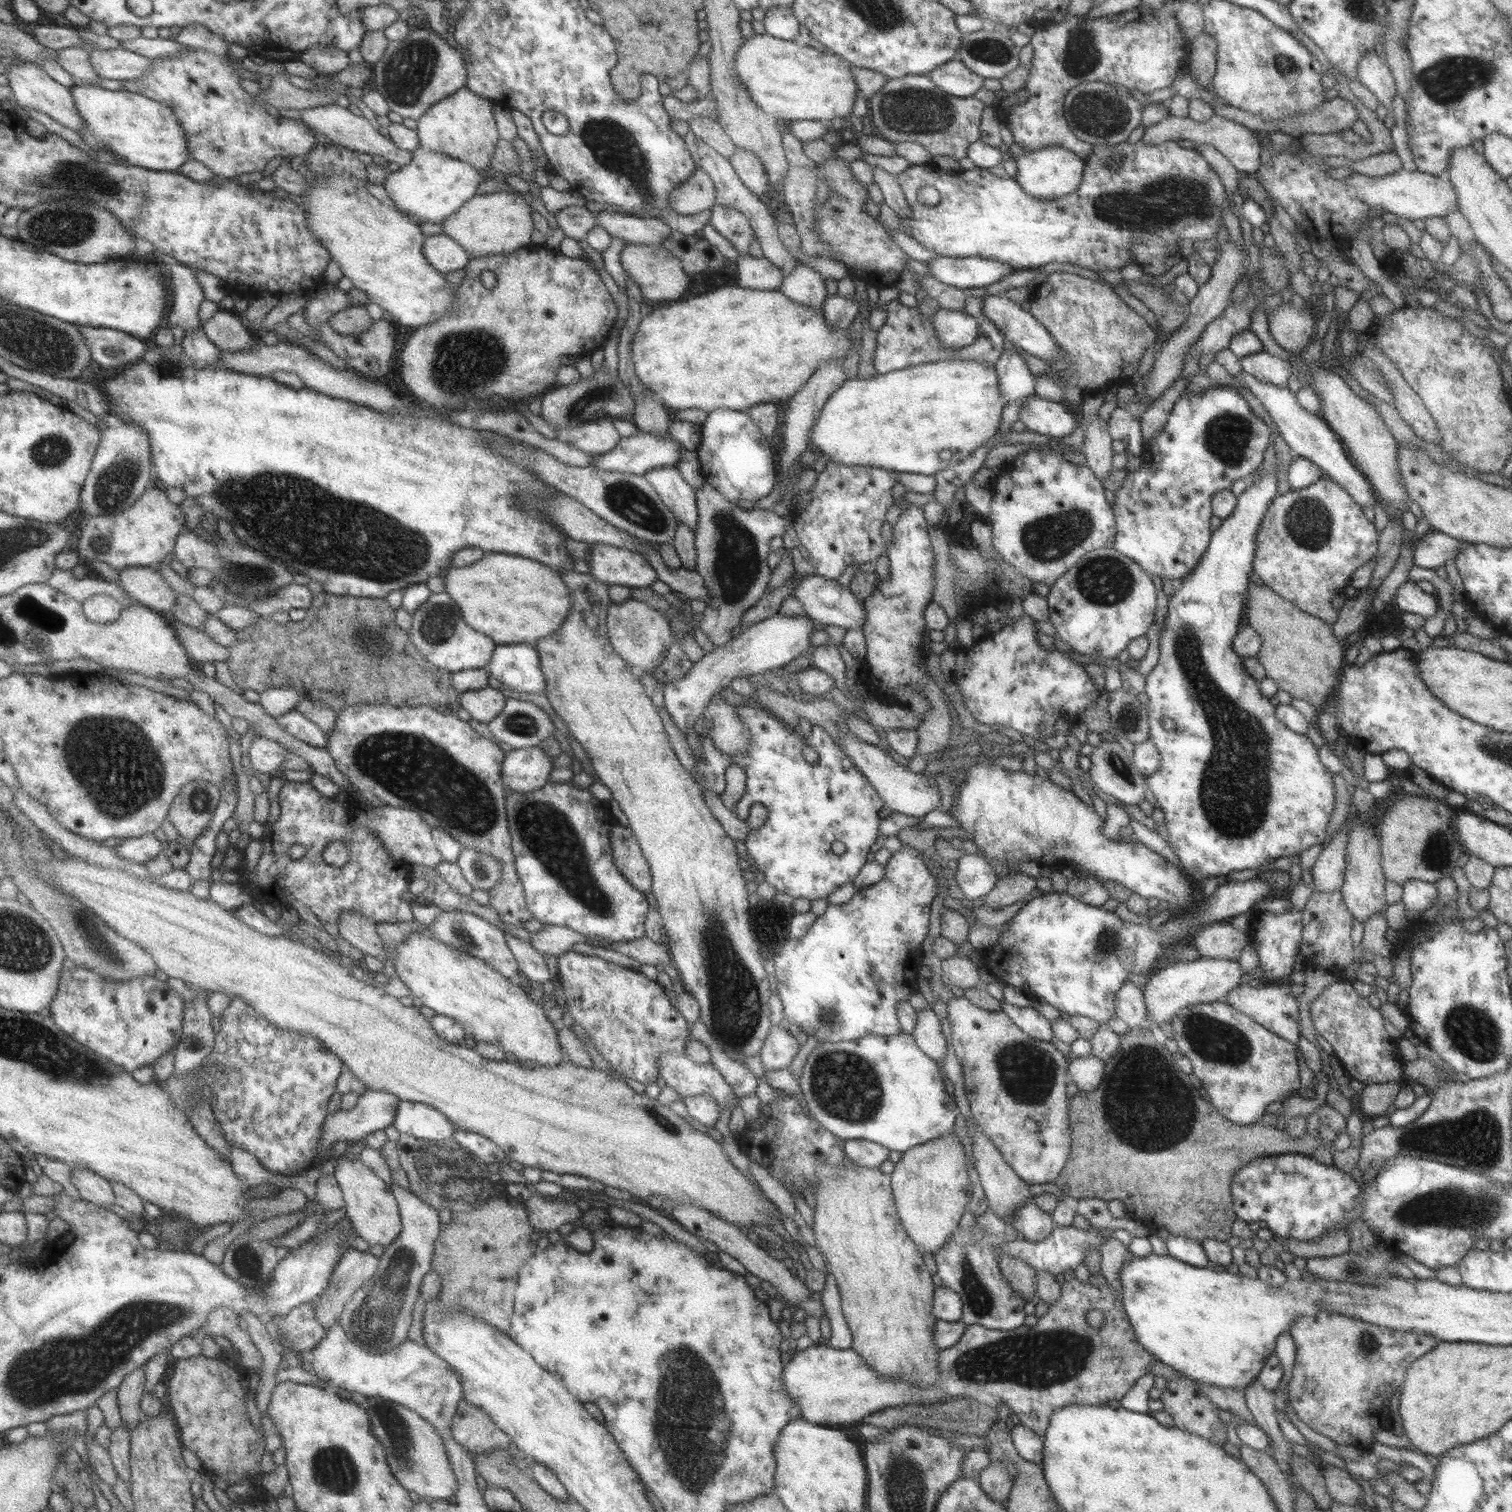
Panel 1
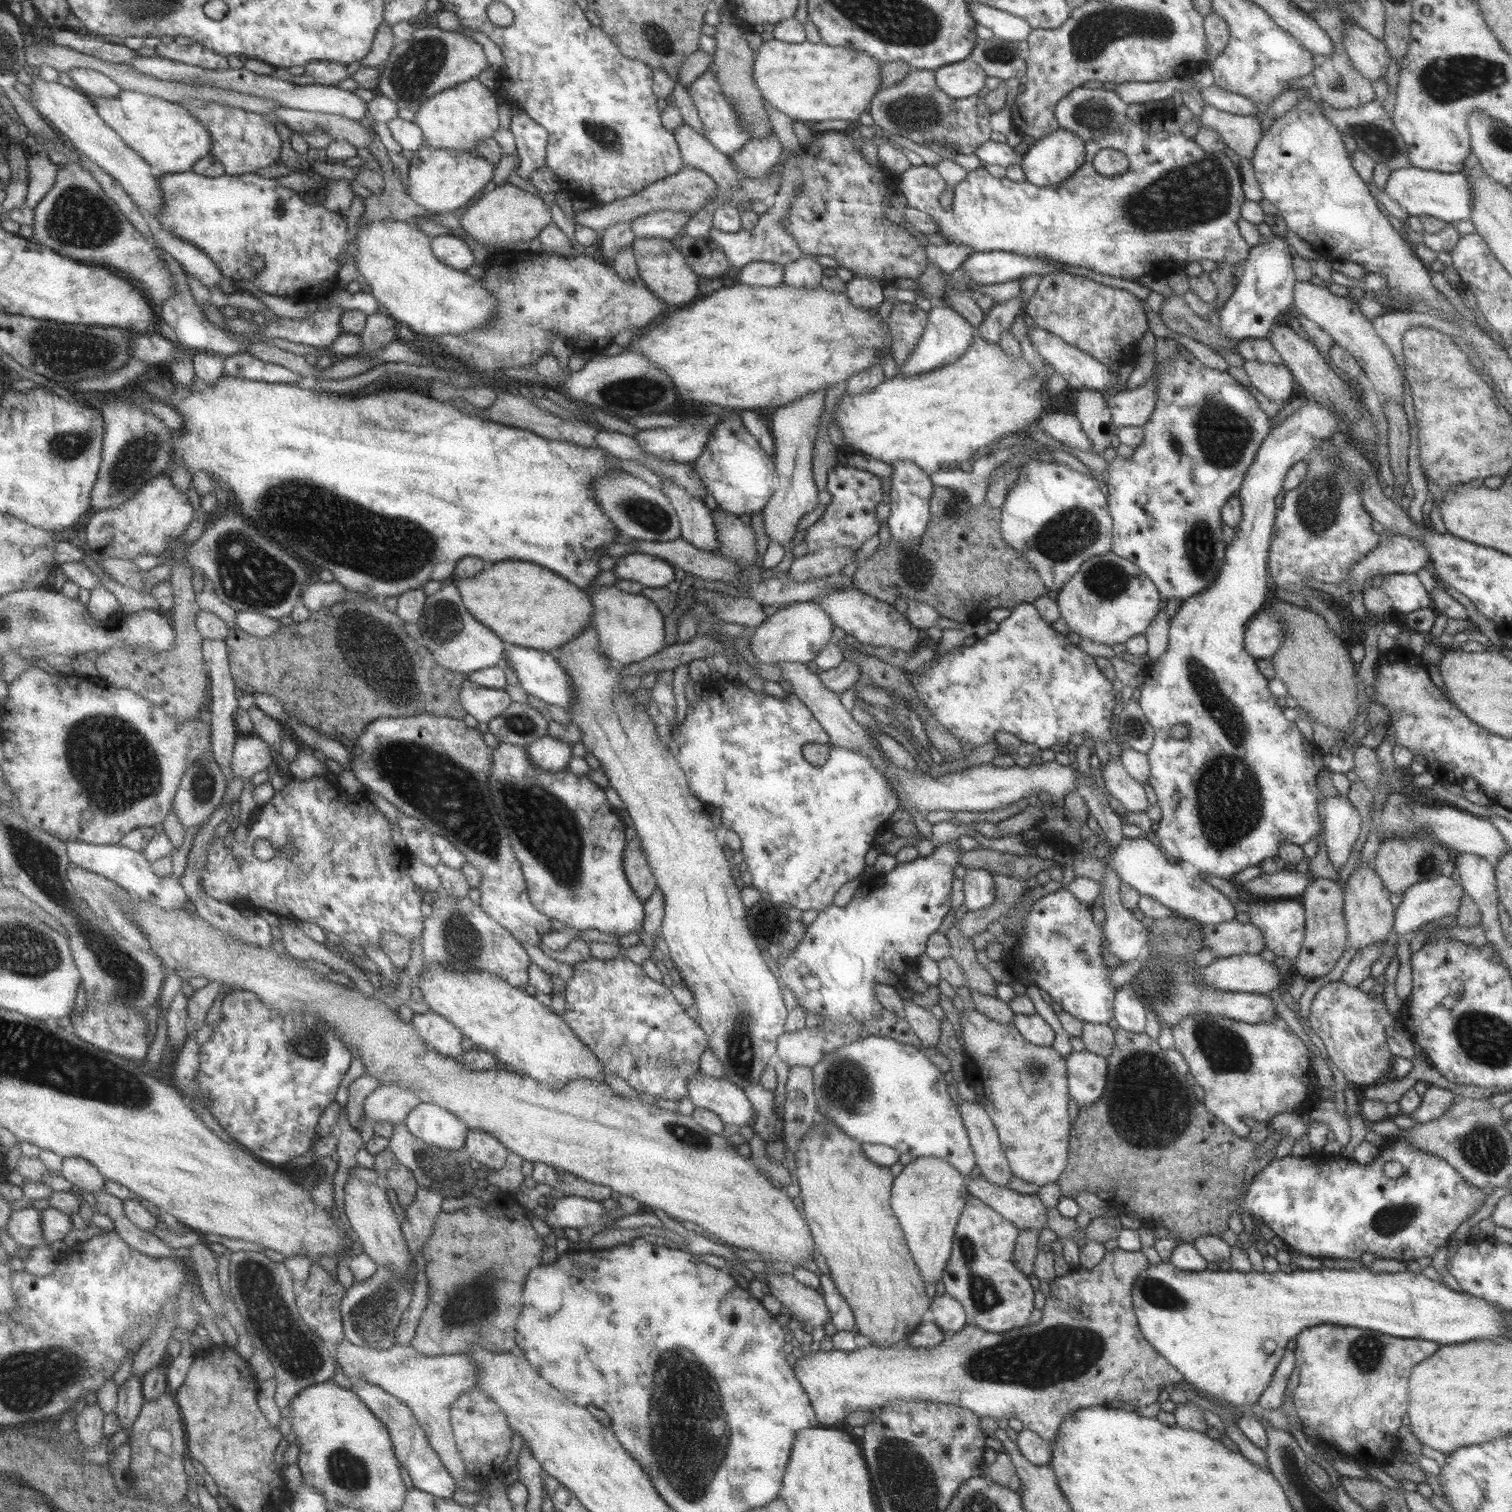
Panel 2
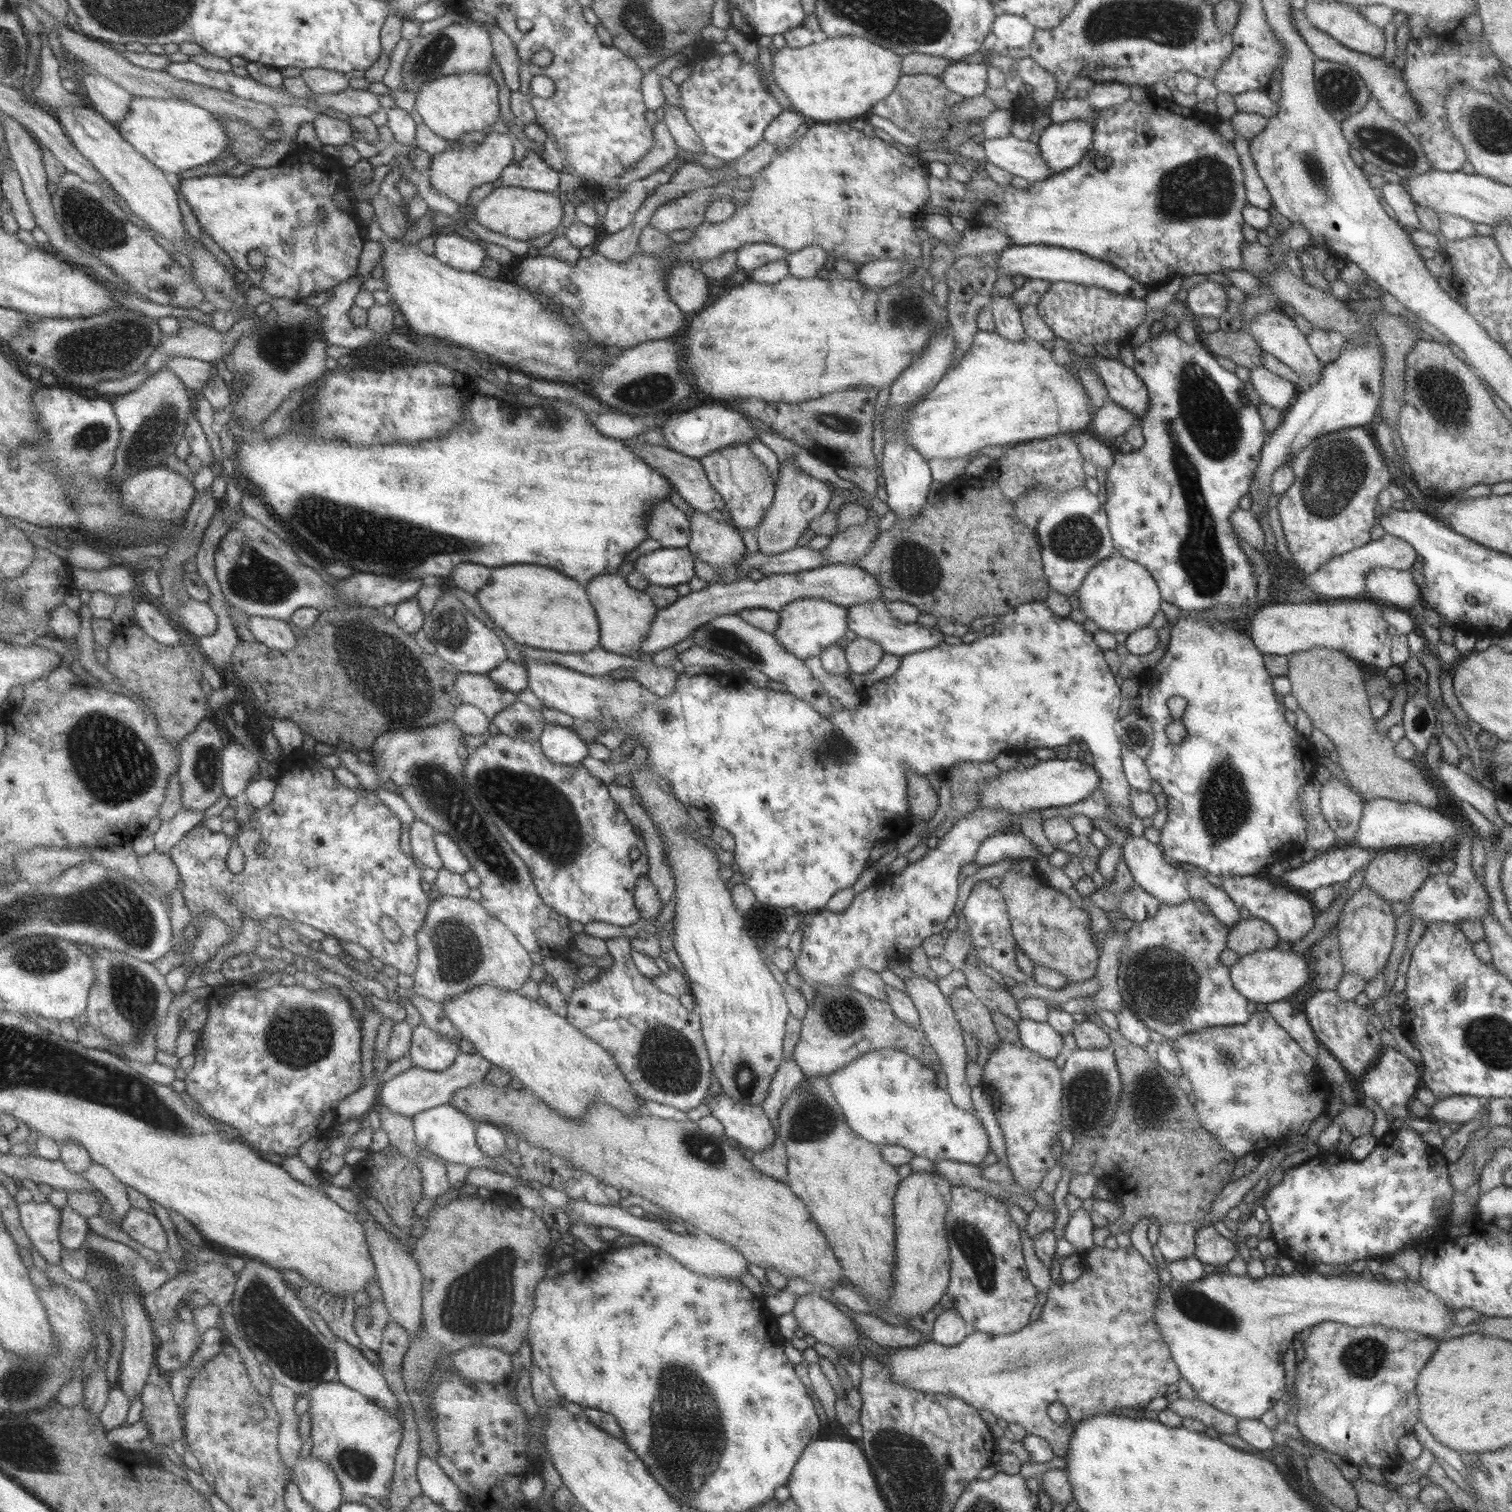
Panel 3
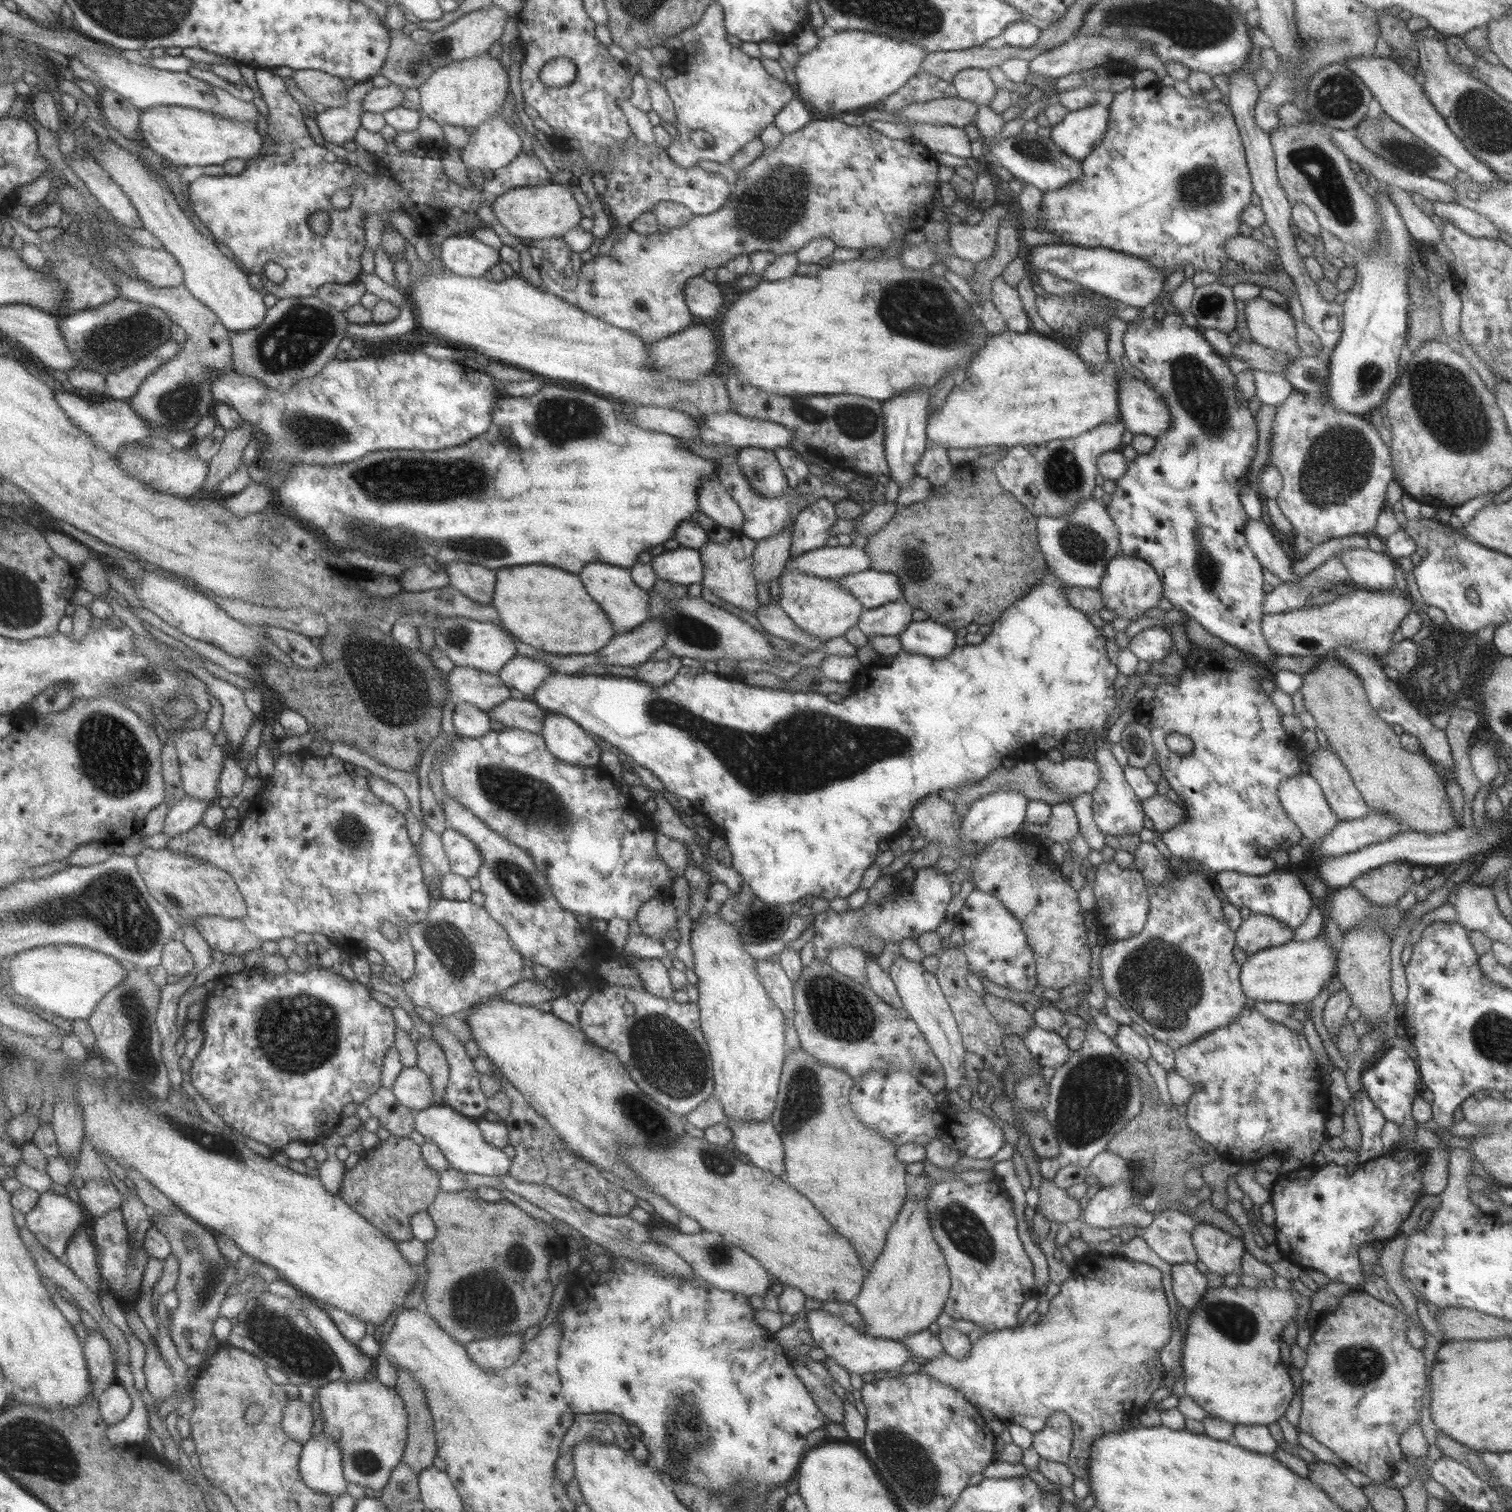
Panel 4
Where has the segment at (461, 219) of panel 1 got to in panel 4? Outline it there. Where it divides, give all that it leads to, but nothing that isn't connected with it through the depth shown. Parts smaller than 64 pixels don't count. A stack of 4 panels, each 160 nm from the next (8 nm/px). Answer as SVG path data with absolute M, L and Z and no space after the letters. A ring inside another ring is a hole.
M553 182L509 189L499 196L491 207L501 227L523 242L562 238L571 228L575 228L583 217L583 209L573 199L568 186Z

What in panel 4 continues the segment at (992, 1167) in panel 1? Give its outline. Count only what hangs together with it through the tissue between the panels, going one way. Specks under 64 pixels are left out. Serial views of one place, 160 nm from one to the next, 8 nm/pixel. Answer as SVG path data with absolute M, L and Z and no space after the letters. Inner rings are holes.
M900 954L891 963L888 975L901 999L902 1008L907 1011L907 1014L918 1026L930 1047L931 1053L935 1054L941 1064L943 1075L945 1075L945 1092L957 1091L961 1079L964 1078L965 1048L963 1048L962 1036L956 1020L948 1007L934 973L927 972L919 962L907 960Z

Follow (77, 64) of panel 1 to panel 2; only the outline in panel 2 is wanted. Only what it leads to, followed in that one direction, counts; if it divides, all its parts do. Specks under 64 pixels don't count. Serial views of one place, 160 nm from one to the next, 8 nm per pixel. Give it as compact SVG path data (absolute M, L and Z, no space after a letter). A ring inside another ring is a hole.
M72 68L68 72L76 87L90 96L97 96L101 100L115 100L121 96L123 88L112 77L94 68Z

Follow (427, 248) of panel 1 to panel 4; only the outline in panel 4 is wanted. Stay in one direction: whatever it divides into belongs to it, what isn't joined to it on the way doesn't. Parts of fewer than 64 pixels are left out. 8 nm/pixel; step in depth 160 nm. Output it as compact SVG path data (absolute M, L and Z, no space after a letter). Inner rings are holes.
M459 232L448 236L442 244L441 262L455 274L483 277L491 266L497 264L497 250L487 244Z

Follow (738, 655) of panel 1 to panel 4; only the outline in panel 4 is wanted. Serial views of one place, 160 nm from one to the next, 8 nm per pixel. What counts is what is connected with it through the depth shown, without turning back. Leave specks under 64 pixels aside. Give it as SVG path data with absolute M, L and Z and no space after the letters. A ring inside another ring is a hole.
M785 570L780 576L781 596L777 605L807 635L819 641L827 641L843 636L851 627L856 626L863 612L861 604L851 596L851 592L841 589L837 580L819 579L797 571Z

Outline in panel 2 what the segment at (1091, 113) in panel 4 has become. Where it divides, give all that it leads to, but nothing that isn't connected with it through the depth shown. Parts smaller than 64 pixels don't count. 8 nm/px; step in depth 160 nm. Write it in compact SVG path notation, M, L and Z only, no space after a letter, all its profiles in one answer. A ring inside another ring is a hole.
M1057 129L1053 133L1035 141L1023 155L1019 165L1025 181L1035 186L1057 186L1062 180L1072 176L1084 162L1084 142L1065 129Z

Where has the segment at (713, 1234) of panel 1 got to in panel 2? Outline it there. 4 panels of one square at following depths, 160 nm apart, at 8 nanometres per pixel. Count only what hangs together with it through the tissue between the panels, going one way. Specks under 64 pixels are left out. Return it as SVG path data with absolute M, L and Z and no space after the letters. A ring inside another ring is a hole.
M767 1271L765 1278L770 1294L789 1308L791 1319L800 1318L811 1328L823 1328L830 1321L823 1297L815 1289L797 1282L789 1273Z

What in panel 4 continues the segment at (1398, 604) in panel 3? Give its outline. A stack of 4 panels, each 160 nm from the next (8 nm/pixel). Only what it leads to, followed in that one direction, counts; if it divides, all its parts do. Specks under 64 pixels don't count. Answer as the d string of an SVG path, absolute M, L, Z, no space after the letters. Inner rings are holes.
M1348 547L1333 557L1339 557L1353 587L1369 591L1395 589L1395 568L1398 566L1384 553Z

